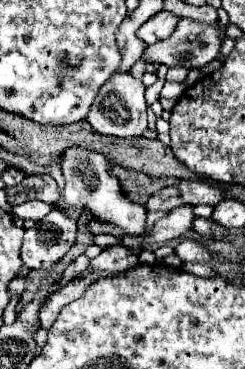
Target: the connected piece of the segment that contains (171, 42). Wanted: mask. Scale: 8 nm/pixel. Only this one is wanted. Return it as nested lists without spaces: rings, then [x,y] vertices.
[[[179,19],[177,29],[171,37],[159,41],[145,48],[143,55],[148,62],[156,62],[167,67],[205,67],[211,63],[221,49],[219,39],[219,27],[213,25],[201,25],[197,23],[197,31],[193,29],[191,19]]]

